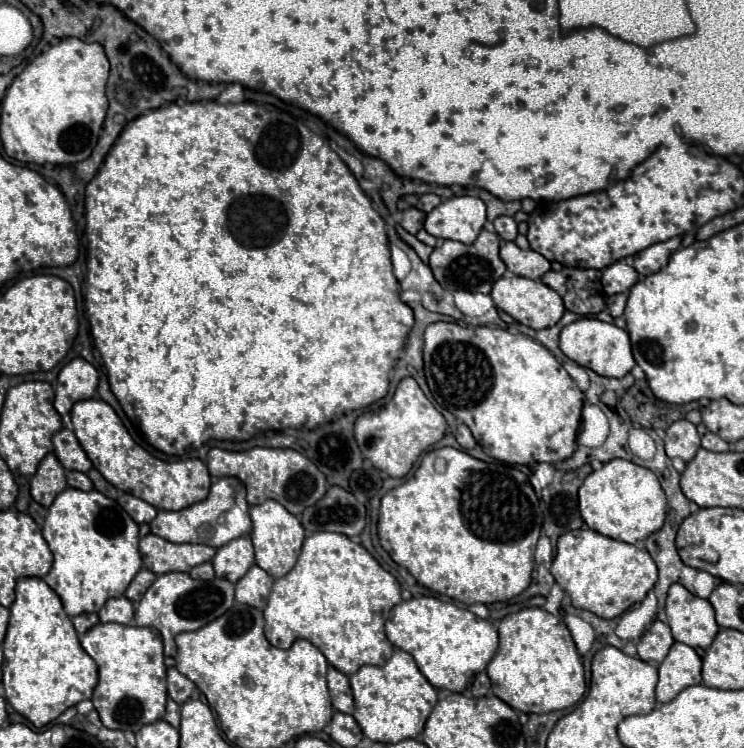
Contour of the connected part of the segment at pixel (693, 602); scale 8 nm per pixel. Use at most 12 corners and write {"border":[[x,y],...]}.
{"border":[[669,588],[673,638],[709,648],[719,632],[711,602]]}

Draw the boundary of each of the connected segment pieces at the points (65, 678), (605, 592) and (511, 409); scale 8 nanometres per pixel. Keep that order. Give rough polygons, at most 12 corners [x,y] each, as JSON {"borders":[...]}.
{"borders":[[[43,578],[15,586],[7,702],[37,728],[91,698],[95,660]],[[559,536],[551,574],[575,608],[621,616],[657,582],[647,550]],[[425,330],[433,398],[491,458],[561,462],[584,393],[523,334]]]}

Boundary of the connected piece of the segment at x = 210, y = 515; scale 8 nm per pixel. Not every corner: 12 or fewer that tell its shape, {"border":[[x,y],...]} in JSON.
{"border":[[223,476],[205,500],[159,510],[151,532],[219,548],[251,532],[245,486]]}

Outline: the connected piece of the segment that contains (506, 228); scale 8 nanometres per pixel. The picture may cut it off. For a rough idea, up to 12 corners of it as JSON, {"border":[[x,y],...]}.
{"border":[[511,216],[493,222],[505,242],[515,240],[517,222]]}

